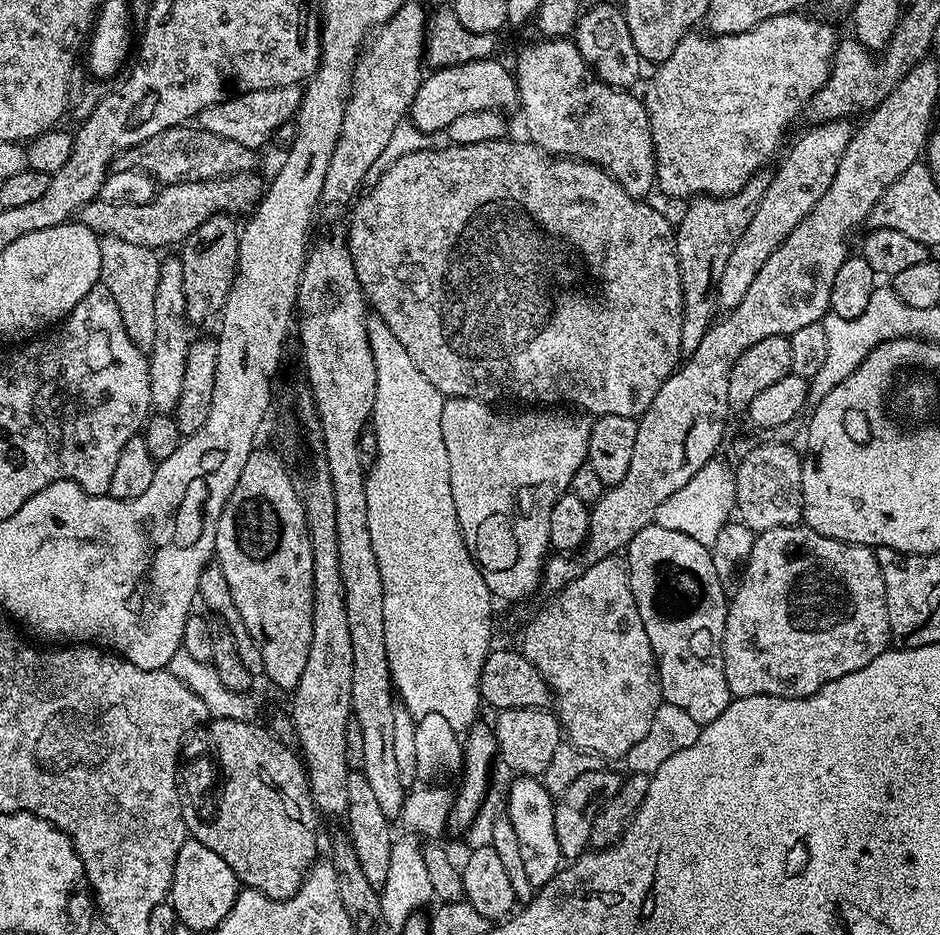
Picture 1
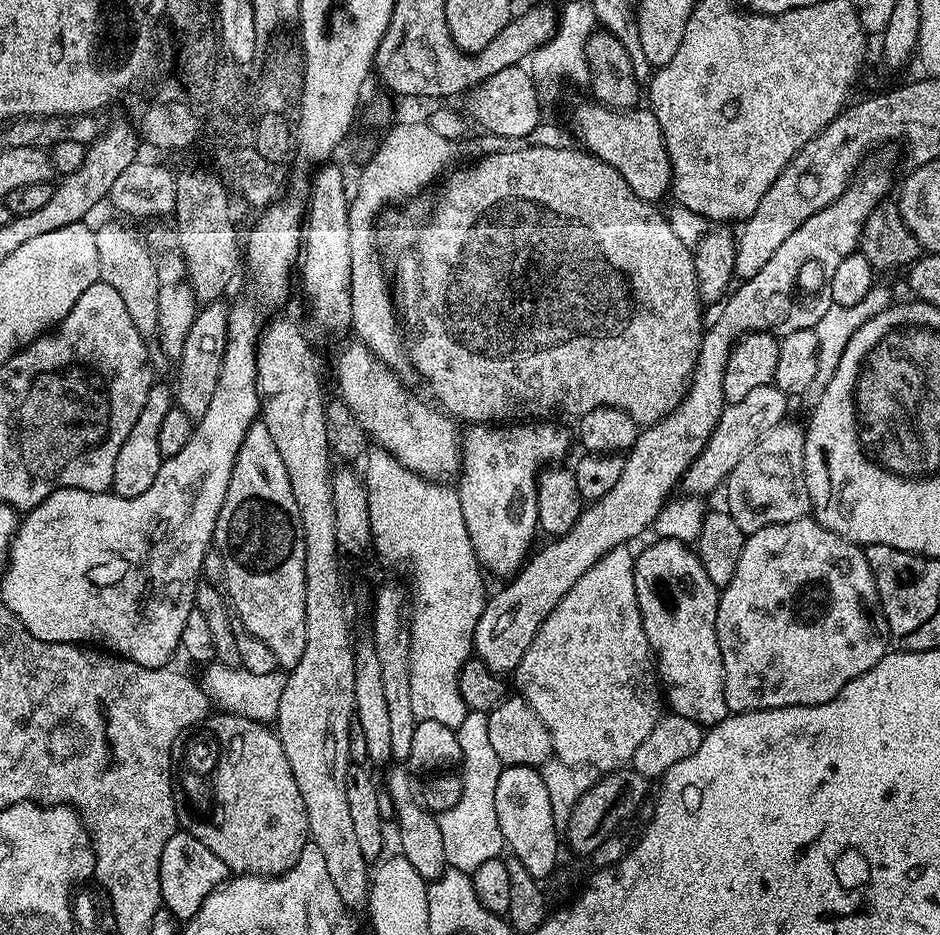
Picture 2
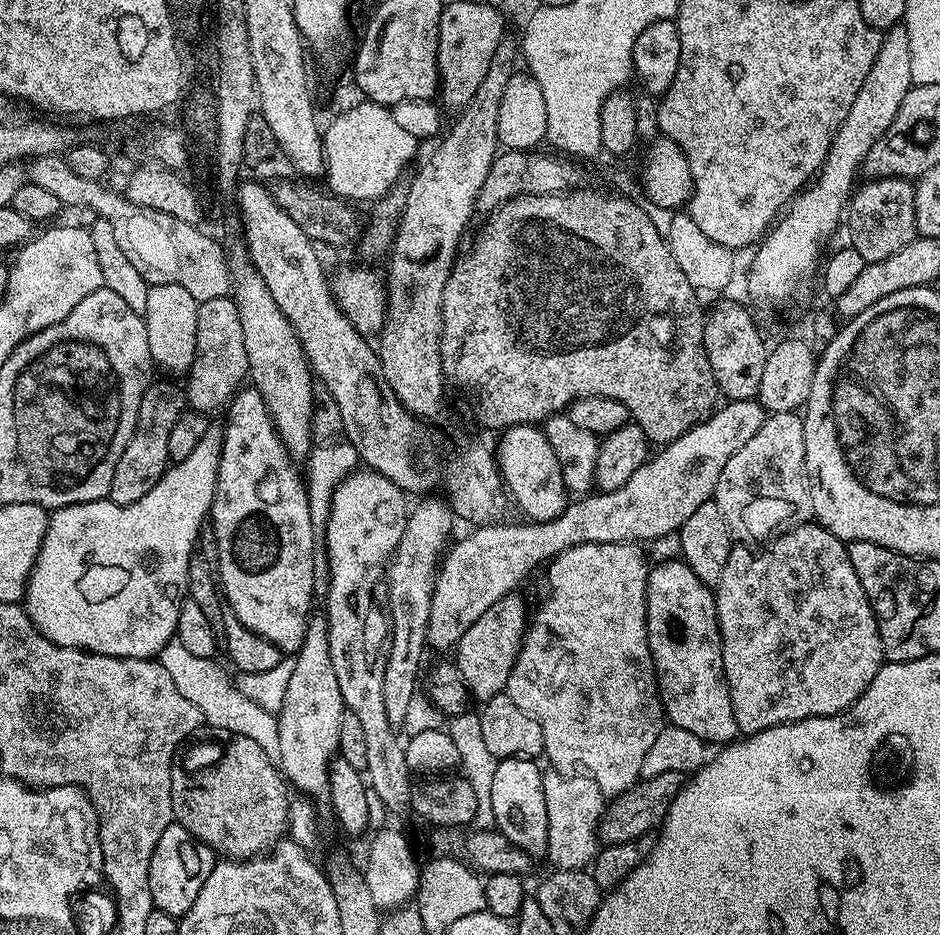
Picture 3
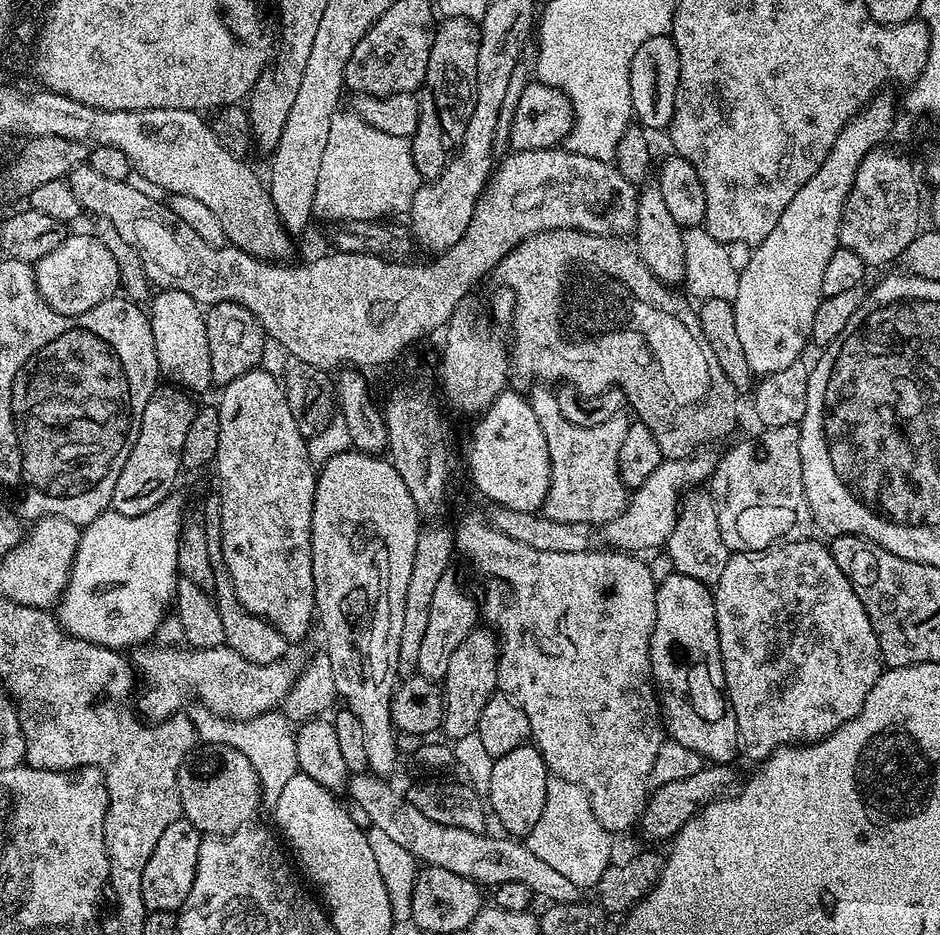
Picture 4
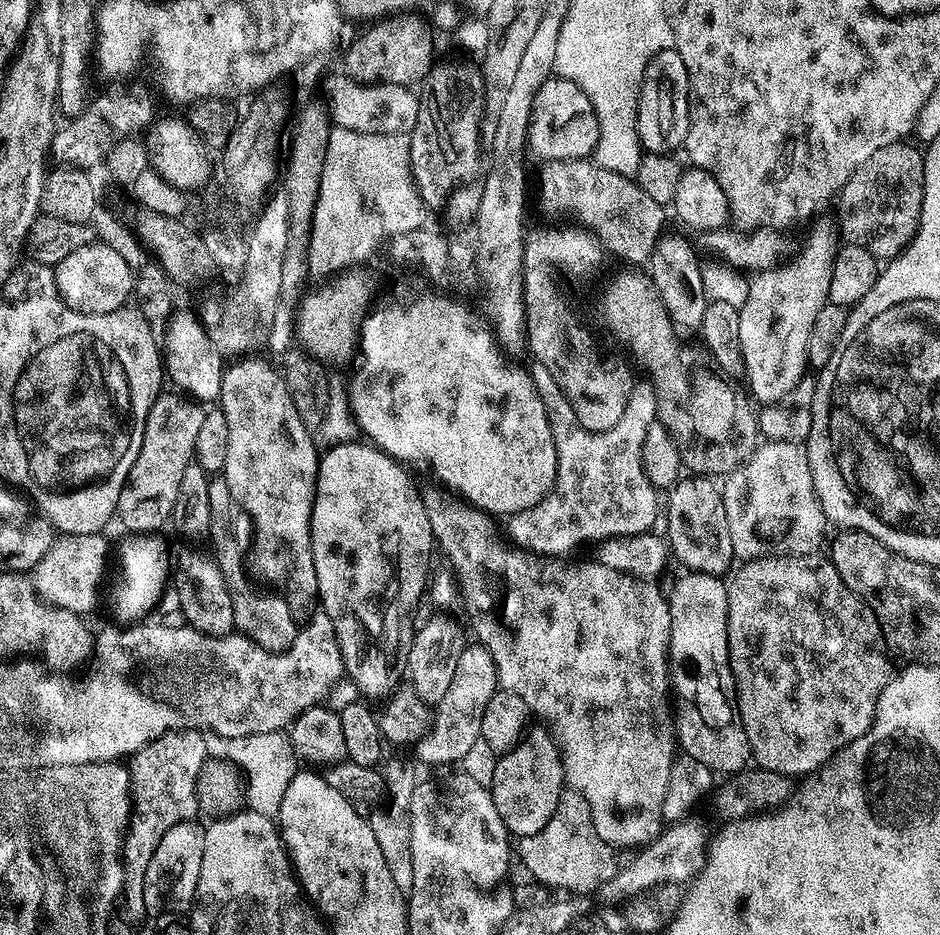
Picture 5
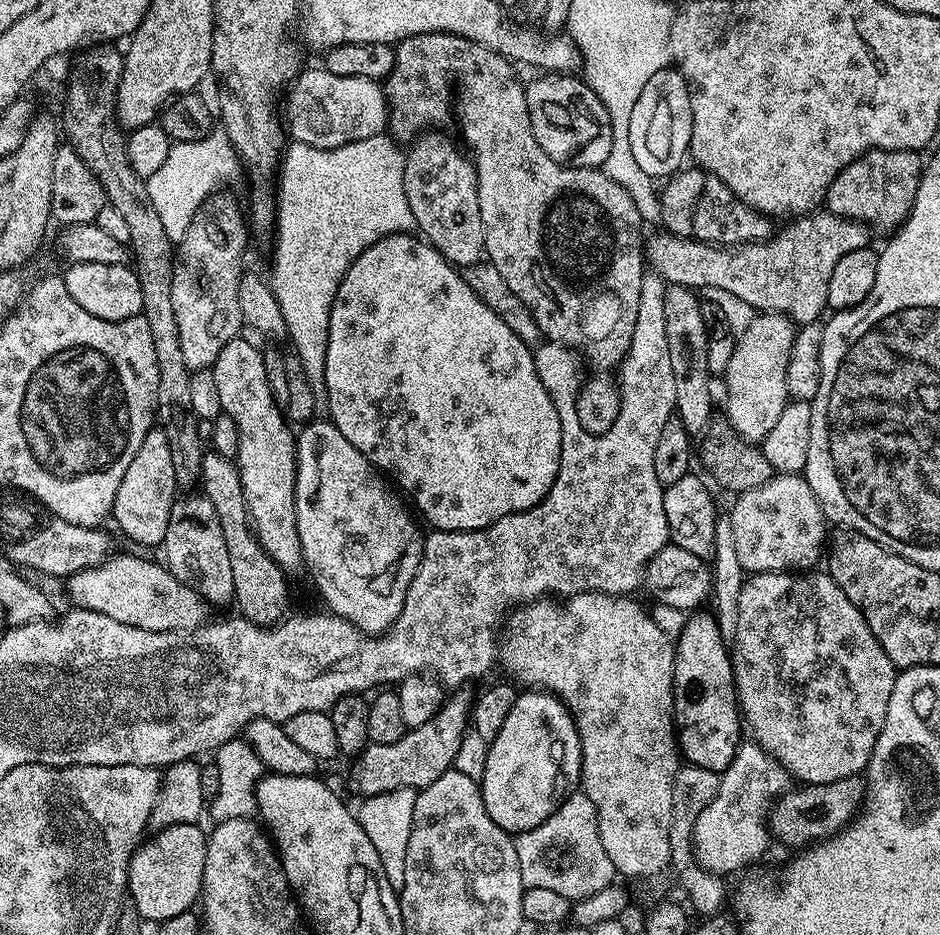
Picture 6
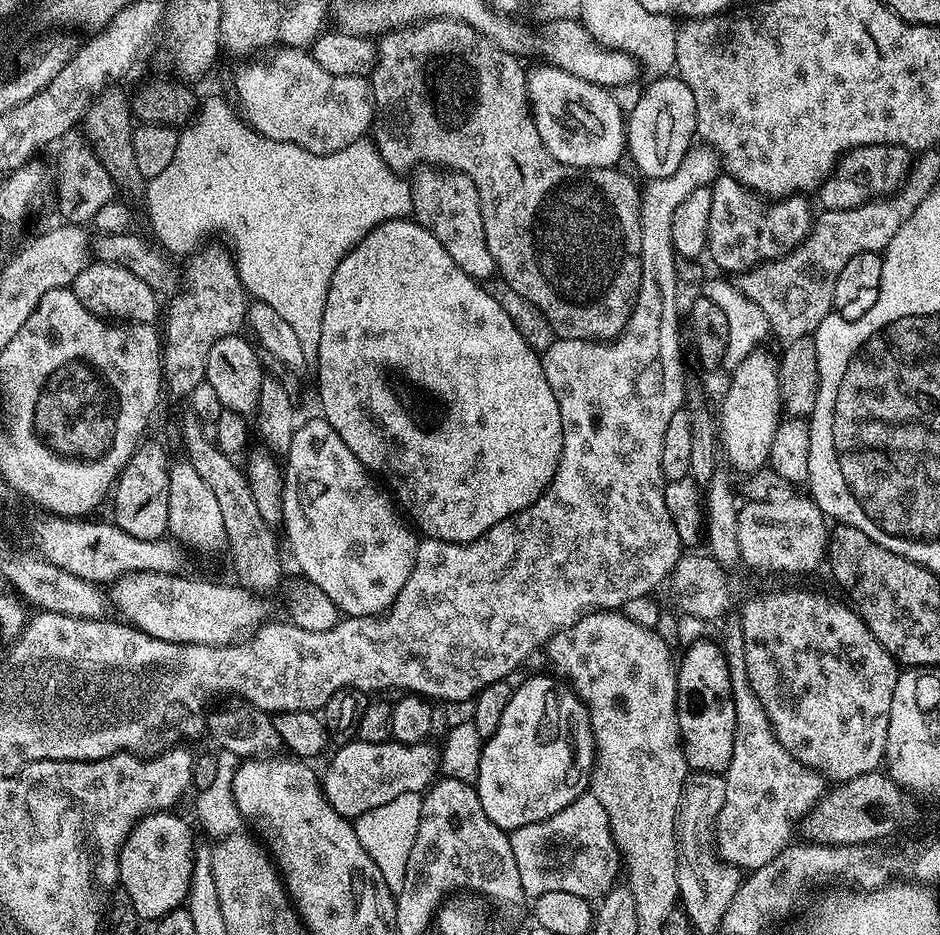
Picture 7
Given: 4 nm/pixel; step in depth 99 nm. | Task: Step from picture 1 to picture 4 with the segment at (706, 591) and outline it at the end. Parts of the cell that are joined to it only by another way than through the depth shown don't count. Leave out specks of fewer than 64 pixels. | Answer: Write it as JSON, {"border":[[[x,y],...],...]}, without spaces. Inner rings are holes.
{"border":[[[678,571],[671,572],[667,578],[659,581],[656,585],[656,621],[648,641],[652,679],[658,689],[660,710],[667,735],[682,742],[682,746],[690,746],[690,750],[704,757],[705,761],[731,765],[742,745],[724,681],[713,589],[694,578],[686,578],[686,574]]]}

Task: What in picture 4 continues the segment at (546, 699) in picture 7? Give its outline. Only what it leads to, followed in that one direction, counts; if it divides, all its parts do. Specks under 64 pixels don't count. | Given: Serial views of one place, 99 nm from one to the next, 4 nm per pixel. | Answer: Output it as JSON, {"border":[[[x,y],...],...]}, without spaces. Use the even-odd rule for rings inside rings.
{"border":[[[535,743],[523,744],[518,746],[518,750],[510,750],[510,754],[495,757],[486,800],[490,805],[491,815],[493,812],[500,819],[505,833],[524,838],[534,830],[534,822],[538,822],[542,806],[546,806],[546,782],[549,775],[546,762]]]}

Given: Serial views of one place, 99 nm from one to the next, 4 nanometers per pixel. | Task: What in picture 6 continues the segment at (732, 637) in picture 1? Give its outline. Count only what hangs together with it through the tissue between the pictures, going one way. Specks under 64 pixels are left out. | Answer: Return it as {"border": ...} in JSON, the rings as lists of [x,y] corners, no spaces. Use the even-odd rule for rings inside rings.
{"border":[[[800,570],[793,574],[786,572],[757,572],[745,579],[738,594],[738,630],[736,639],[731,641],[732,676],[736,679],[736,698],[743,719],[752,727],[755,743],[763,748],[789,772],[791,777],[800,779],[804,784],[829,784],[845,780],[851,776],[860,776],[868,765],[868,756],[874,750],[874,742],[878,742],[878,734],[882,734],[882,726],[886,722],[886,710],[890,706],[890,694],[894,690],[894,682],[898,669],[880,645],[880,639],[873,634],[866,618],[850,598],[834,582],[824,570]]]}

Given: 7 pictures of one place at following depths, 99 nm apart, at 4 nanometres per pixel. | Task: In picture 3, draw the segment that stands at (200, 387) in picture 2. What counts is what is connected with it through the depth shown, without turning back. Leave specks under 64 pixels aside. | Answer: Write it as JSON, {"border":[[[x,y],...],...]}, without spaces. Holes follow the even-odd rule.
{"border":[[[231,295],[211,298],[197,306],[197,346],[192,367],[186,373],[186,404],[191,411],[212,414],[215,408],[223,409],[236,395],[248,376],[246,346],[242,342],[242,322],[238,318],[238,306]]]}

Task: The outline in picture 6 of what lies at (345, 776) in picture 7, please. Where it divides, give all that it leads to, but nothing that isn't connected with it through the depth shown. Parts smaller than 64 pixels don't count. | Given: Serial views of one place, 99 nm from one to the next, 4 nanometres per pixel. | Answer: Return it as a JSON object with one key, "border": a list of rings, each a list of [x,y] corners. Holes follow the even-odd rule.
{"border":[[[456,690],[440,705],[438,714],[422,726],[405,731],[403,738],[393,744],[373,744],[355,757],[352,768],[352,788],[361,797],[377,796],[399,788],[422,789],[442,778],[453,767],[455,755],[464,732],[470,728],[474,703],[473,693]]]}

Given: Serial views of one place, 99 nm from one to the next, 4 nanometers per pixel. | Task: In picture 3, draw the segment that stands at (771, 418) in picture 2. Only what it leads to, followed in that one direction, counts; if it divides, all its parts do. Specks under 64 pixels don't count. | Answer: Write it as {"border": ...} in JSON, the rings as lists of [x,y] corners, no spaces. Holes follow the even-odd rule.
{"border":[[[759,399],[728,400],[675,442],[663,445],[657,451],[660,453],[634,470],[634,478],[618,490],[597,491],[573,499],[563,514],[553,520],[524,524],[497,522],[473,527],[469,536],[447,549],[437,571],[430,602],[427,647],[451,653],[462,634],[494,602],[513,595],[538,564],[545,565],[567,548],[576,544],[651,542],[659,536],[673,535],[698,506],[715,497],[722,466],[758,434],[765,419]]]}

